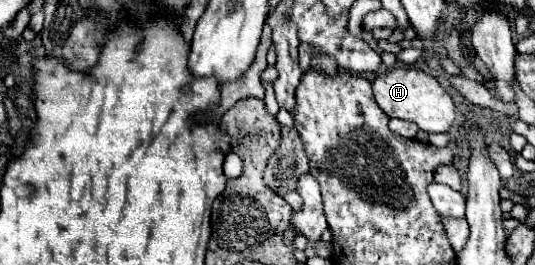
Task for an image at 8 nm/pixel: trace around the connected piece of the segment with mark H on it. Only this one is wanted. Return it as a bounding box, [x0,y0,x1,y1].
[372,68,456,132]

